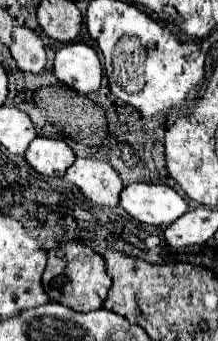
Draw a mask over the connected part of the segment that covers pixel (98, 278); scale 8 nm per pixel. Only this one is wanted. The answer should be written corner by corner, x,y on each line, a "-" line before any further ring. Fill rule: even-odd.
67,242
59,244
49,252
47,268
43,272
43,286
47,294
63,306
69,306
79,312
87,312
89,308
101,308
107,290
111,288
111,278
105,272
105,260
97,252
93,252
85,244

